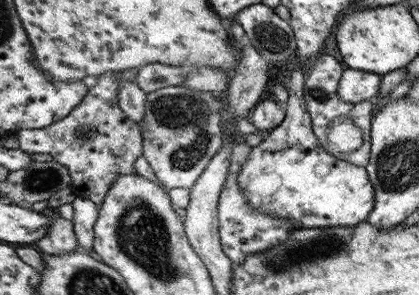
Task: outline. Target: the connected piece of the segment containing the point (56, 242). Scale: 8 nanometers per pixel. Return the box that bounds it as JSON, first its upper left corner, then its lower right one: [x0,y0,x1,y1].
[34,217,78,255]

